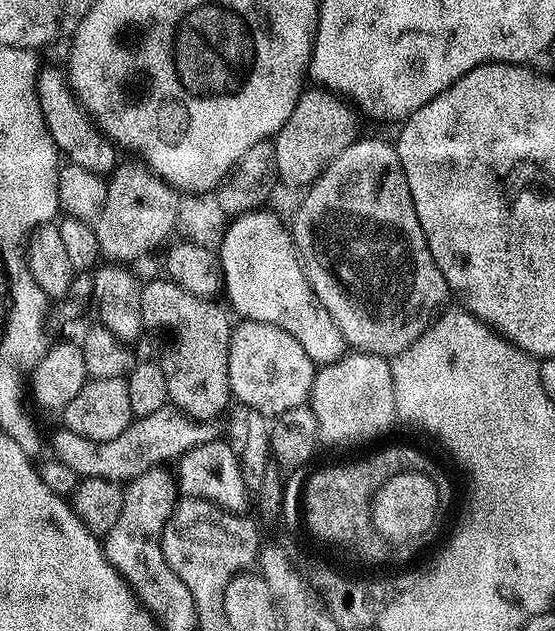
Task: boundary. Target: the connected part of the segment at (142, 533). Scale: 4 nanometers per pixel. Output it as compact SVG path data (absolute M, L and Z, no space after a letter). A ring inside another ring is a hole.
M159 465L148 469L144 473L140 473L140 477L131 479L129 483L125 484L120 517L116 517L116 525L112 525L112 529L104 536L106 560L118 570L122 580L134 590L135 597L142 602L143 607L147 603L154 603L154 599L178 599L178 603L193 603L192 593L186 595L188 585L184 585L184 581L180 581L180 577L176 577L176 573L172 573L162 552L162 530L170 514L174 512L174 504L180 498L175 476L171 472L169 475L164 468L165 466Z

